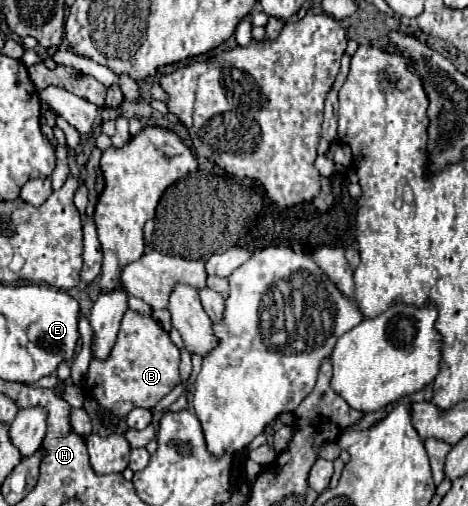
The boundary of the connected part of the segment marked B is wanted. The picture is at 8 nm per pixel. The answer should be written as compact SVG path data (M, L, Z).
M128 309L122 317L118 339L108 361L90 361L84 391L114 415L126 417L136 407L152 409L160 399L164 399L180 383L178 365L180 351L170 341L168 333L152 317Z

